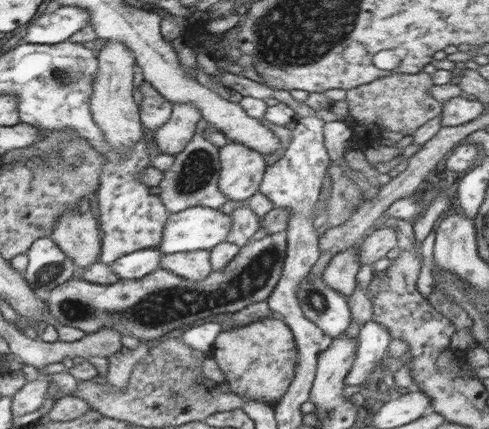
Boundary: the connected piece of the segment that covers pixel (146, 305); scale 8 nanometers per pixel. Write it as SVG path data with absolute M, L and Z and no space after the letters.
M280 231L251 241L223 270L210 272L200 282L158 269L136 280L118 279L109 285L70 278L43 295L53 322L80 328L86 333L112 327L121 332L120 336L131 334L139 340L151 340L206 316L238 312L250 304L265 301L280 280L287 249L286 231Z

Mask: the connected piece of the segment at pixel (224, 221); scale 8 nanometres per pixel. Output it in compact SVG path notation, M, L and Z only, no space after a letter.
M191 206L177 213L170 213L166 219L166 228L162 231L162 241L158 250L164 255L186 253L194 250L212 250L220 244L232 227L230 214L225 214L218 209L206 206Z

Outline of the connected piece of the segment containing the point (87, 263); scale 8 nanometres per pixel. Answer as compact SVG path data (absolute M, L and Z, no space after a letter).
M68 209L62 211L62 215L56 215L56 223L54 223L54 231L52 231L51 239L57 246L74 262L76 268L90 267L97 263L101 255L101 235L99 230L99 222L87 211L82 213L77 209Z

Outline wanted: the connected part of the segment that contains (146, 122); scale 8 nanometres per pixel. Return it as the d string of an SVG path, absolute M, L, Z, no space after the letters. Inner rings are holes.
M144 82L138 86L142 94L142 101L139 105L140 119L143 123L143 131L156 131L171 118L173 103L166 100L150 82Z

